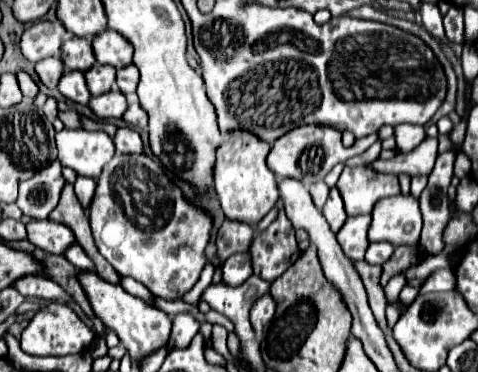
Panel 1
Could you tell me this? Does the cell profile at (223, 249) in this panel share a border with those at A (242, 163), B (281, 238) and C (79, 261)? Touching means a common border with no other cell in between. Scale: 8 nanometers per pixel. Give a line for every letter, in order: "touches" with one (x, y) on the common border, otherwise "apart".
A: touches (241, 221)
B: touches (251, 242)
C: apart

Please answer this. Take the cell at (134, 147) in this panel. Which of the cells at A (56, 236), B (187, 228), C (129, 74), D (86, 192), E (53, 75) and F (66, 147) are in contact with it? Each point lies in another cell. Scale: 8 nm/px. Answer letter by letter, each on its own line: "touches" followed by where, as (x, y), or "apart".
A: apart
B: touches (129, 153)
C: apart
D: apart
E: apart
F: touches (114, 146)

